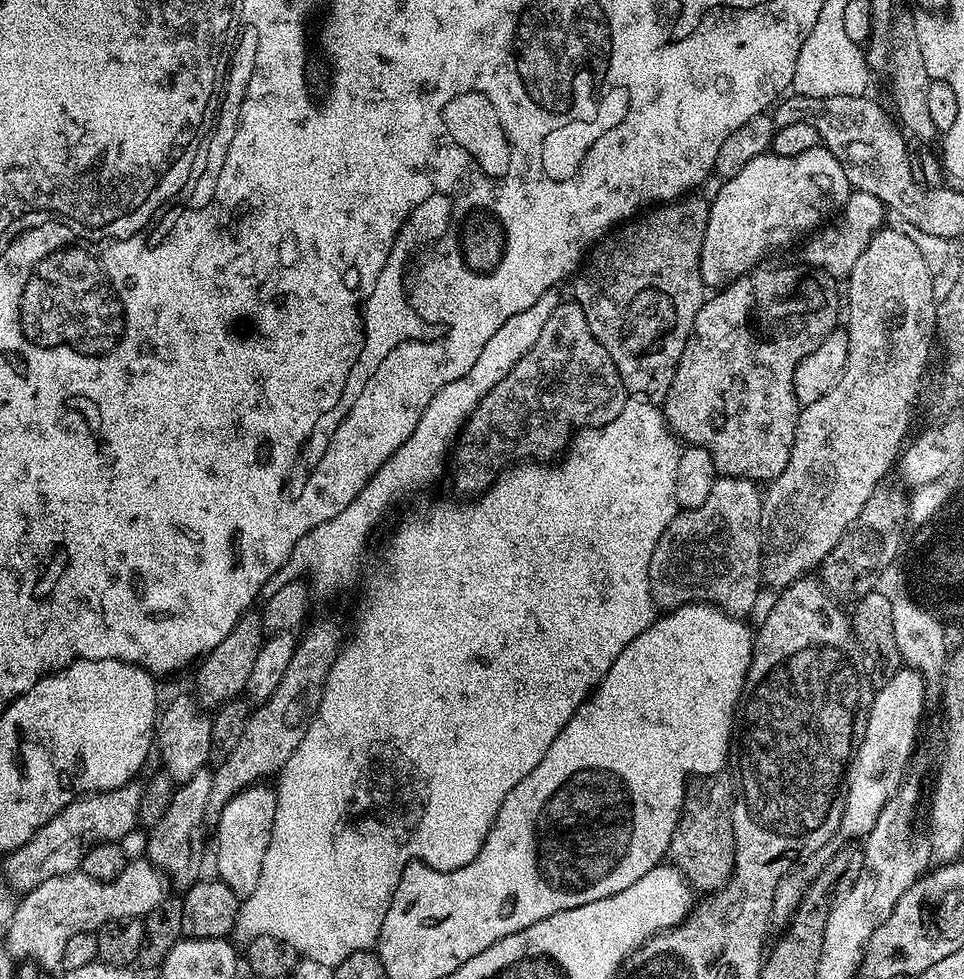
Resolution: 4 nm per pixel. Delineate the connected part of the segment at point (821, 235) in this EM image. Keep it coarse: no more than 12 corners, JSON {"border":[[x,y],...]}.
{"border":[[853,191],[835,219],[803,241],[803,263],[847,278],[886,217]]}

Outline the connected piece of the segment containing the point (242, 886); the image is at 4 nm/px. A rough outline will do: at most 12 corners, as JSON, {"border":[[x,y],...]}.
{"border":[[253,784],[226,802],[215,875],[254,894],[274,830],[276,793]]}

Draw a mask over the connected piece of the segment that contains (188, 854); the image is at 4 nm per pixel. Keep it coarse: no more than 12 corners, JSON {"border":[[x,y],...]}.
{"border":[[212,772],[179,785],[146,858],[180,890],[201,879]]}

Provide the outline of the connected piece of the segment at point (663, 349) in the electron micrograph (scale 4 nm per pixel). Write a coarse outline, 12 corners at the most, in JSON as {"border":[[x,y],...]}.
{"border":[[709,201],[587,253],[574,300],[625,389],[666,398],[706,299]]}

